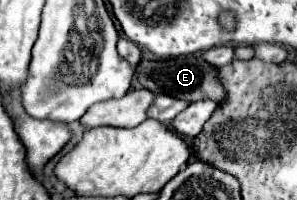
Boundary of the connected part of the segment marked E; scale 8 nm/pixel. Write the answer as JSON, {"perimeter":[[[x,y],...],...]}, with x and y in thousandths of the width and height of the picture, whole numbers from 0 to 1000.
{"perimeter":[[[609,275],[582,295],[529,295],[529,305],[495,305],[475,295],[468,325],[455,335],[455,375],[481,435],[495,435],[508,465],[549,465],[576,475],[589,495],[616,505],[670,505],[670,495],[710,495],[724,515],[751,505],[751,435],[731,385],[731,345],[710,335],[697,305],[684,305],[670,275]]]}

